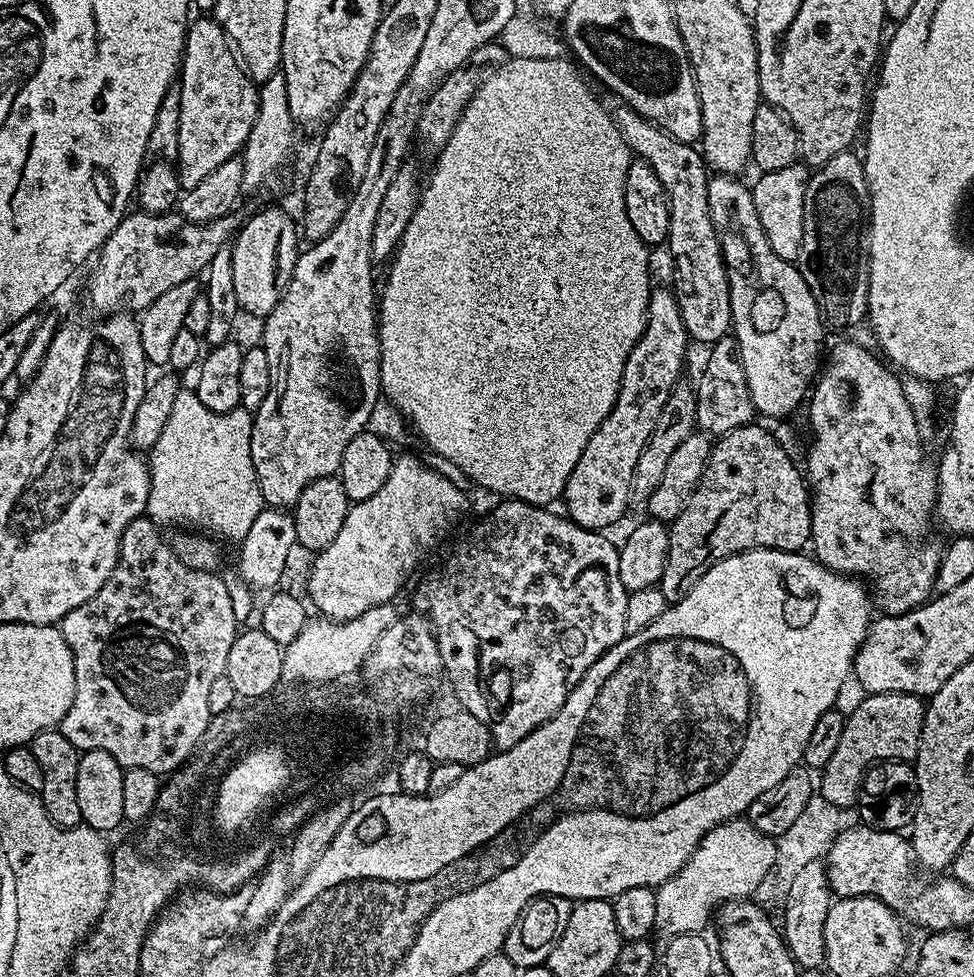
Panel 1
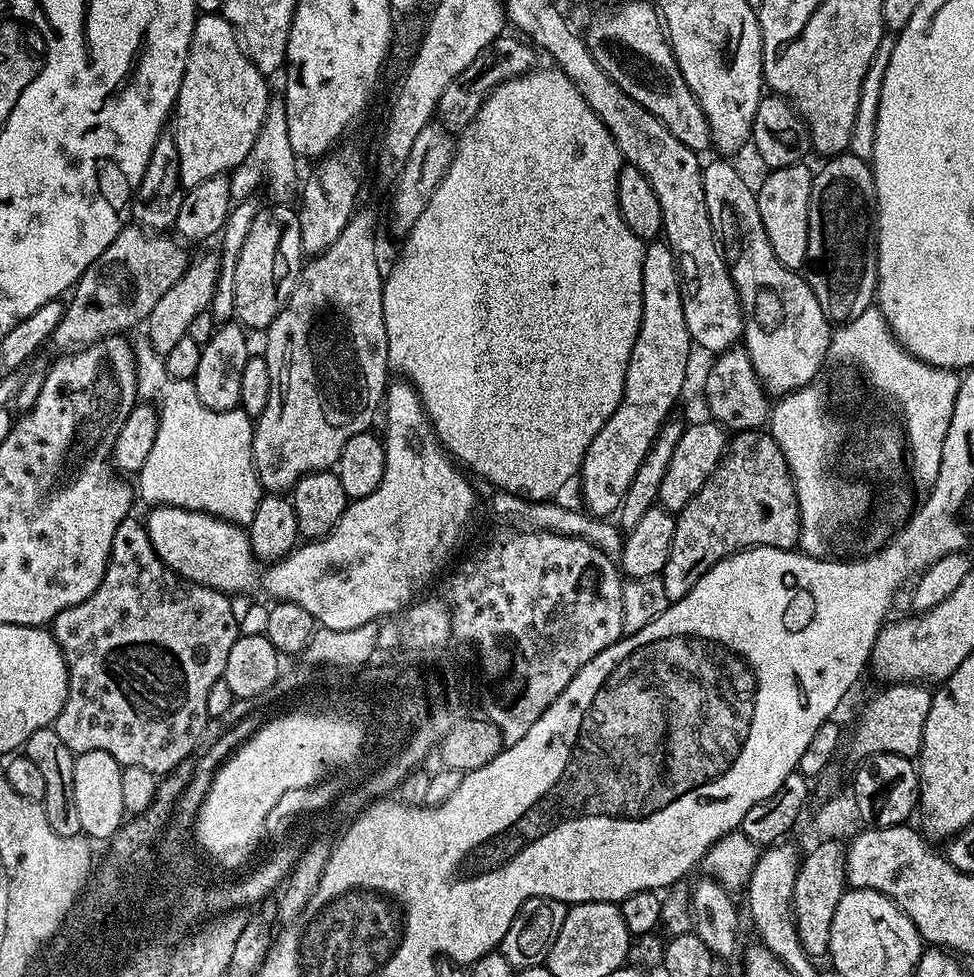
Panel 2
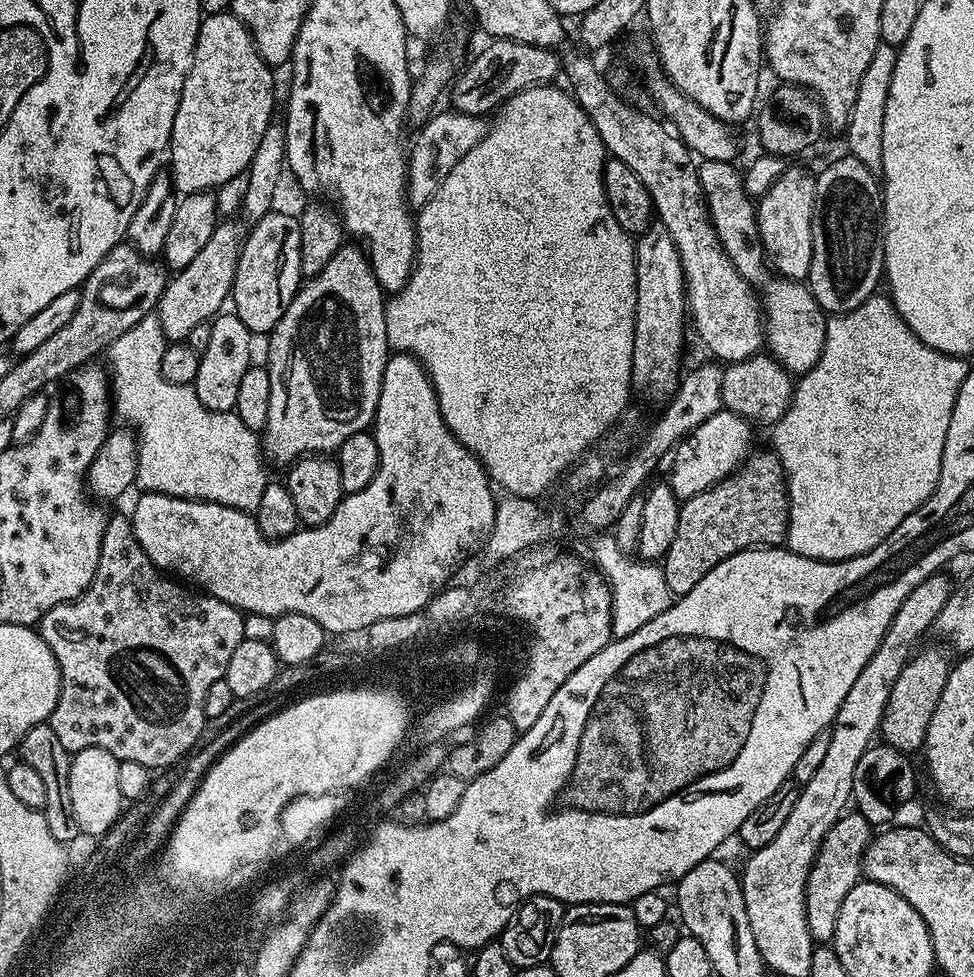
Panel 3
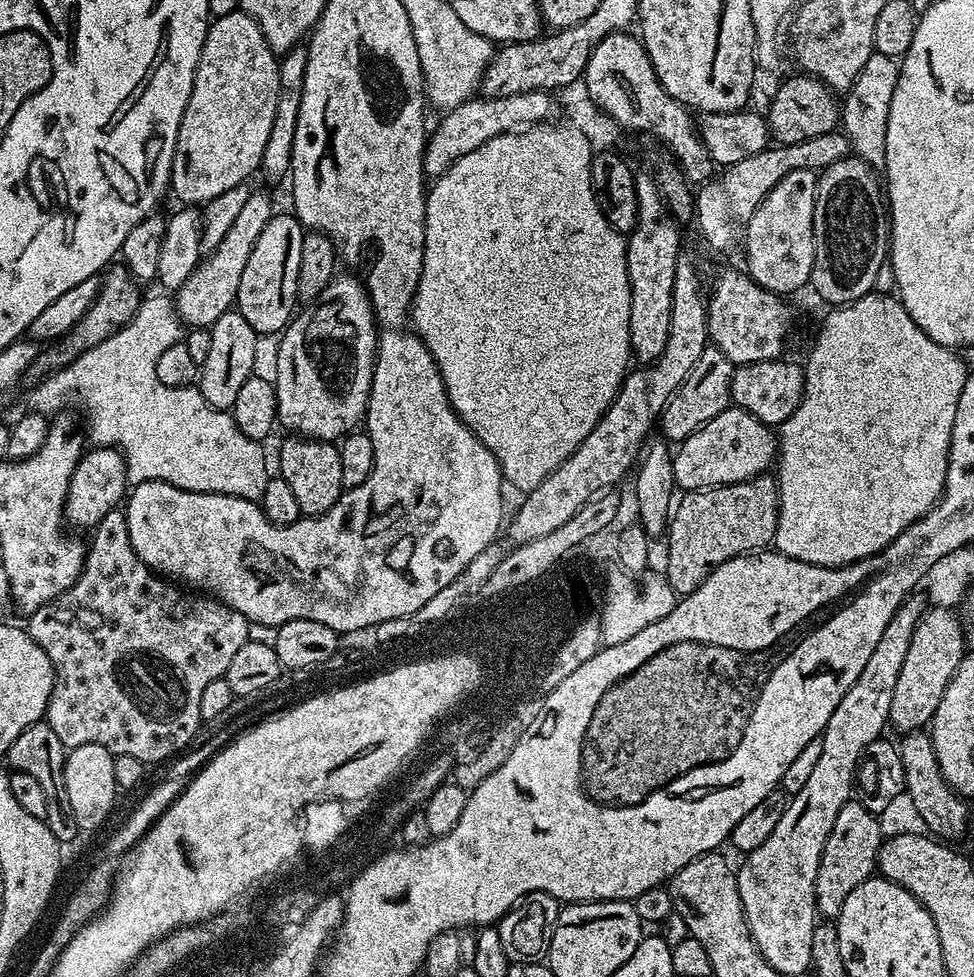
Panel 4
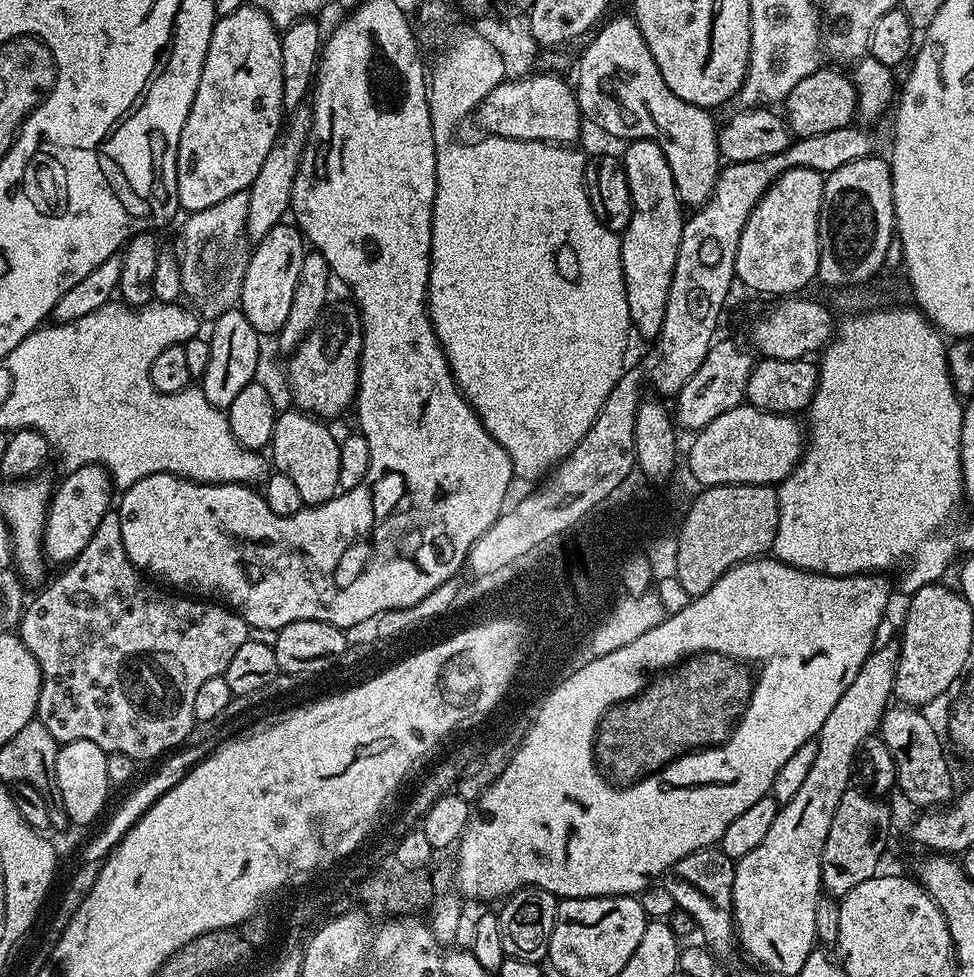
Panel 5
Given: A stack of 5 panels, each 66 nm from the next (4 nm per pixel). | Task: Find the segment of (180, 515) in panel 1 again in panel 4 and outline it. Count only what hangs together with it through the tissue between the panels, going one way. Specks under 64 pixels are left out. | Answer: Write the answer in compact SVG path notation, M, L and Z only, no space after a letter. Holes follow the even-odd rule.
M141 299L140 309L133 314L128 324L123 324L118 331L114 334L110 334L110 336L102 342L98 342L93 348L86 349L73 364L67 364L60 372L52 373L51 376L39 381L39 383L35 385L36 393L32 396L33 402L36 403L34 404L35 411L43 414L55 414L72 406L68 404L81 404L81 406L84 407L85 414L88 415L88 428L86 424L87 439L91 441L93 445L102 448L119 448L120 451L123 452L126 470L128 471L129 485L135 486L147 480L157 480L158 482L166 482L171 488L181 488L182 490L190 490L191 492L217 492L218 494L237 496L238 498L246 498L247 500L259 502L262 498L262 494L266 490L266 482L270 479L268 460L264 457L265 445L261 443L261 441L246 438L246 434L242 434L242 430L238 430L238 426L233 422L231 411L210 406L206 402L206 398L201 394L199 387L171 388L170 386L162 386L162 382L158 382L158 374L156 373L158 354L164 353L170 346L181 343L181 340L182 325L180 323L180 315L176 312L173 301L171 299Z

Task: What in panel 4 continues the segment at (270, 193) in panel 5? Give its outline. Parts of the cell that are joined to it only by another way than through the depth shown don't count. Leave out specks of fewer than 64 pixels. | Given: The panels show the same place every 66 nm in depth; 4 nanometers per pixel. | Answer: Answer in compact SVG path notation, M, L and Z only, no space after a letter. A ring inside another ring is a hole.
M252 190L238 218L230 226L216 248L211 249L196 265L195 270L182 282L182 286L174 294L176 312L180 315L181 325L189 329L211 329L222 314L226 314L235 305L238 294L238 282L242 282L242 270L246 270L246 258L250 258L250 250L254 250L254 242L258 242L258 234L262 234L262 226L270 222L274 214L272 200L264 192Z

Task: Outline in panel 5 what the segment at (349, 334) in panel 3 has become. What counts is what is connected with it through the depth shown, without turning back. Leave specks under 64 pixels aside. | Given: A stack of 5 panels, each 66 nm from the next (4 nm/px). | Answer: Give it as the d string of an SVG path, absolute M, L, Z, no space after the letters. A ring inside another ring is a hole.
M355 311L348 312L337 324L317 326L304 337L288 364L288 384L292 387L295 407L317 418L340 416L353 407L360 377L362 336Z

